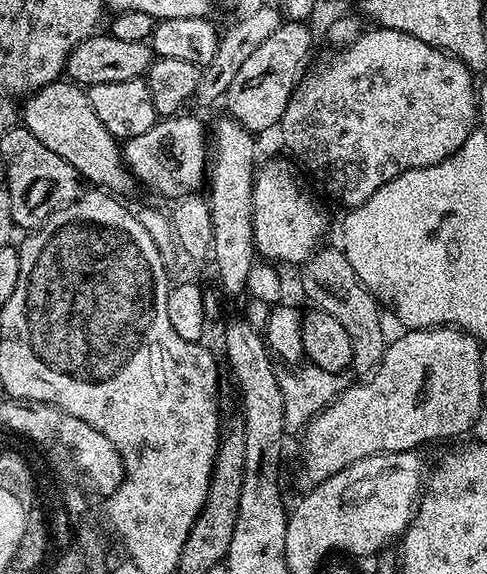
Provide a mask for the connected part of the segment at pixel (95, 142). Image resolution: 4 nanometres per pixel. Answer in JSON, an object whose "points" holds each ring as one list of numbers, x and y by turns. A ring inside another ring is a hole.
{"points":[[57,79,43,85,35,93,27,94,22,105,22,125,32,132,38,143,46,143,46,147,50,147,54,155,66,159,66,163,70,163,70,167,74,167,85,182,93,181,96,184,93,186,103,187,116,195,124,195,120,193,131,191,134,176,125,164,121,142,104,126,102,119,94,115,94,107,90,107,88,94,81,86,68,79]]}

